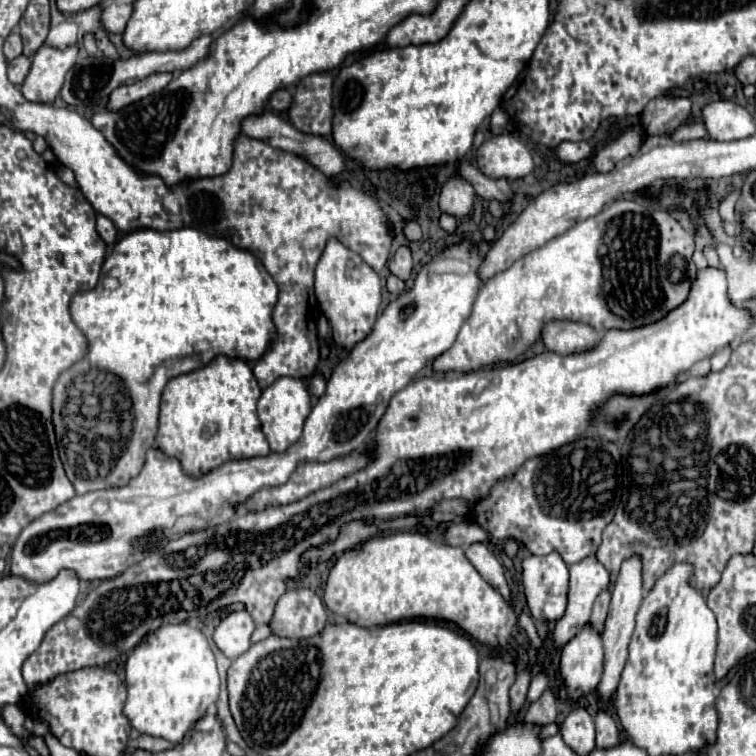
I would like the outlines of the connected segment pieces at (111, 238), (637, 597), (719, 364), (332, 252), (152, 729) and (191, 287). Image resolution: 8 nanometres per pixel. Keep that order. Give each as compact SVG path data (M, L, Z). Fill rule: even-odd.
M97 214L97 232L99 232L99 236L101 236L107 244L113 244L113 242L115 242L117 228L115 228L115 224L113 224L107 216L103 216L103 214Z
M631 556L627 560L623 560L621 570L615 576L615 584L613 584L613 598L611 598L611 608L609 608L609 616L605 622L605 630L603 630L603 644L605 644L605 672L603 678L597 686L597 694L601 700L609 700L613 690L617 688L621 670L625 666L627 660L627 646L635 628L635 616L637 610L643 602L643 584L641 584L641 558L639 556Z
M725 348L725 350L717 352L717 354L711 358L711 372L723 370L723 366L729 362L729 356L731 356L731 348Z
M335 238L329 240L315 270L315 296L319 308L323 310L323 314L331 324L333 340L337 346L351 352L357 342L361 342L371 334L383 300L381 290L383 284L379 274L371 266L367 266L359 254L351 252Z
M167 624L149 634L125 664L127 700L123 714L139 734L181 744L185 734L207 714L219 696L215 656L205 636L187 624Z
M181 228L181 230L135 230L125 234L113 248L113 252L107 256L107 260L103 262L101 268L101 278L99 284L93 290L87 292L77 292L71 298L71 318L77 324L77 328L85 334L87 338L87 354L75 362L75 366L67 368L59 380L53 386L53 426L55 426L55 436L57 436L57 446L59 446L59 458L65 466L67 478L71 480L71 484L75 486L77 494L85 494L85 492L93 492L93 490L103 490L103 488L115 488L115 486L123 486L127 484L131 478L135 478L139 474L139 470L143 468L145 462L145 452L147 446L151 448L155 442L155 434L157 434L157 420L159 420L159 400L161 400L161 392L165 388L165 384L179 376L179 374L187 374L197 370L199 366L209 364L215 356L223 354L223 356L231 356L231 358L241 358L247 362L255 362L267 348L269 342L275 336L275 326L273 326L273 318L271 318L271 308L277 302L277 284L273 282L273 278L269 276L267 270L263 270L263 264L259 262L257 256L253 256L251 252L239 250L235 246L231 246L225 238L211 238L205 236L203 232L195 230L195 228ZM107 278L117 280L115 288L107 288L105 282Z

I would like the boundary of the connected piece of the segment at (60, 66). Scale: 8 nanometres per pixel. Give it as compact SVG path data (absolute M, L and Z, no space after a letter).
M41 46L33 56L31 70L21 84L21 92L29 102L53 102L59 96L65 74L77 60L77 46L67 50L57 50L51 46Z

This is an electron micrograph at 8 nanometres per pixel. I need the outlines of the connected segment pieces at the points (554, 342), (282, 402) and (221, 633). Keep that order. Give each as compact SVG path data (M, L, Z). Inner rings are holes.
M563 320L563 322L547 322L541 330L541 340L551 352L573 354L595 346L595 342L599 342L599 334L583 322Z
M289 376L277 378L269 388L263 390L263 394L257 402L257 416L261 420L261 428L269 442L271 452L283 452L301 438L303 422L309 412L311 412L311 396L309 396L305 384L297 378L289 378Z
M233 610L221 620L217 632L213 632L213 642L229 660L233 660L249 650L249 636L253 630L255 622L247 614L247 610Z

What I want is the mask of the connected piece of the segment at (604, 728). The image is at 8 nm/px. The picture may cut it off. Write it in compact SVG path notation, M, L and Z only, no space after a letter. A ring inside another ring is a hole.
M599 710L597 712L597 716L595 716L595 728L597 728L597 746L599 748L615 746L619 742L617 722L605 710Z

